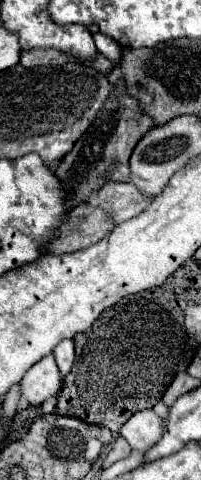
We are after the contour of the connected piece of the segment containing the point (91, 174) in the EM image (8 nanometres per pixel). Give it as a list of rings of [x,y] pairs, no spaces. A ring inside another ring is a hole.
[[[121,80],[121,86],[111,88],[111,96],[105,100],[103,112],[97,114],[93,124],[87,128],[87,132],[75,142],[73,150],[67,152],[57,168],[57,176],[65,182],[67,192],[71,194],[71,204],[87,202],[93,190],[99,190],[105,184],[103,174],[109,170],[113,182],[129,182],[129,156],[135,148],[135,144],[143,138],[143,134],[153,126],[151,116],[145,116],[139,108],[139,102],[129,96],[125,82]],[[119,158],[119,166],[113,162]]]

